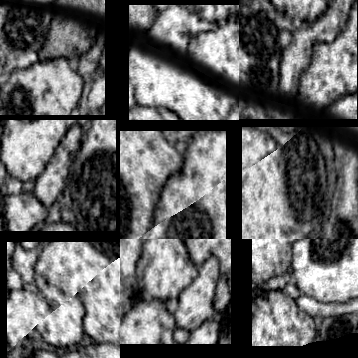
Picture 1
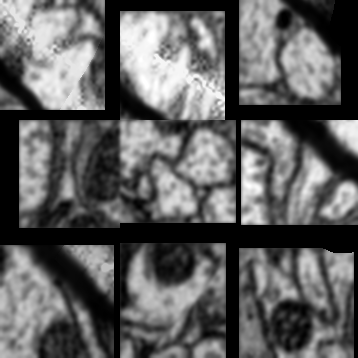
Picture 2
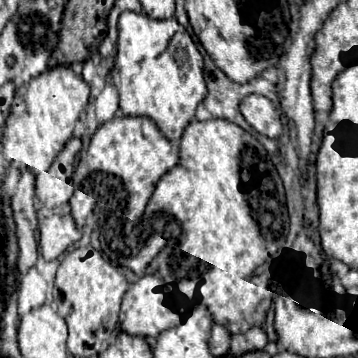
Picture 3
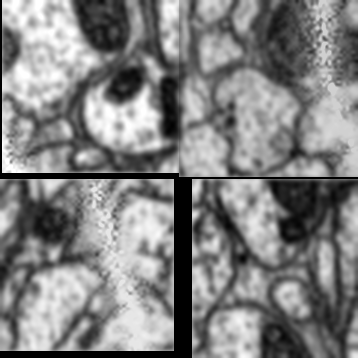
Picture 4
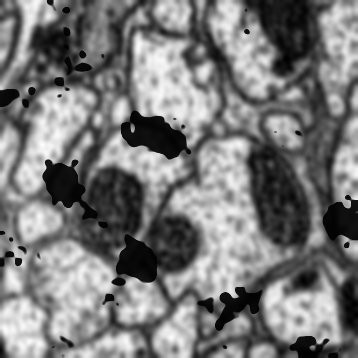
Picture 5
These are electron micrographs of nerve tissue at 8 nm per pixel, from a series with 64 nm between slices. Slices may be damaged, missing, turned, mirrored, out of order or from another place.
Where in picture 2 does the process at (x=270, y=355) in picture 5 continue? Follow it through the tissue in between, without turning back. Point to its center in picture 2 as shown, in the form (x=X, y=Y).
(x=167, y=357)

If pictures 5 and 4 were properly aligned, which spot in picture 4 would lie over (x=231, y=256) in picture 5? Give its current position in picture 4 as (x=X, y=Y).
(x=51, y=61)

